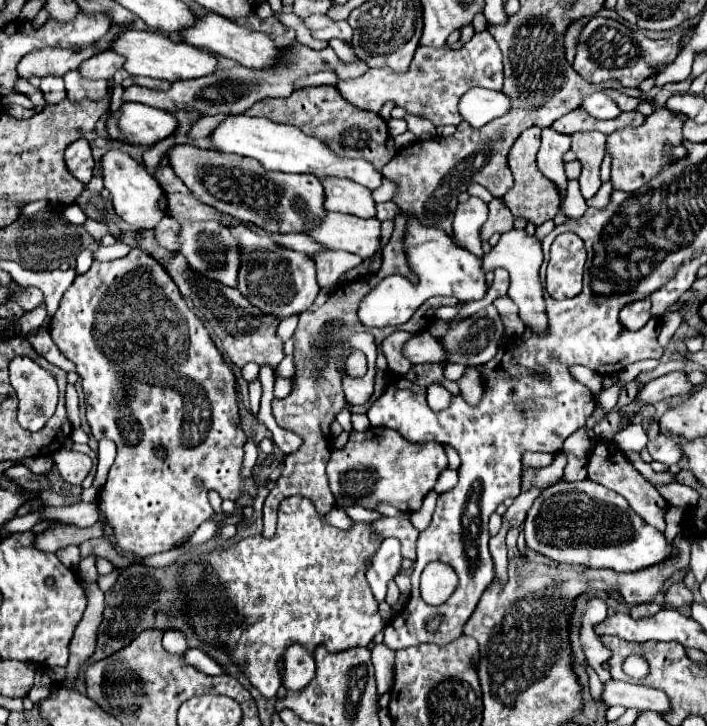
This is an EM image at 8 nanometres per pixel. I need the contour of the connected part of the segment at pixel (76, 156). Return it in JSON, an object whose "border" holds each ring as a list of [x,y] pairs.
{"border":[[[80,137],[68,145],[66,165],[72,171],[72,175],[76,175],[76,179],[80,179],[82,183],[88,183],[92,179],[94,157],[92,157],[92,149],[90,149],[90,143],[86,137]]]}

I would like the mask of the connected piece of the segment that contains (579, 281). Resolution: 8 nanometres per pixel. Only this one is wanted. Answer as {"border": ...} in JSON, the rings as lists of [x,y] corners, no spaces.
{"border":[[[562,233],[552,243],[552,257],[548,263],[548,293],[554,299],[576,297],[583,288],[583,275],[585,273],[586,249],[580,243],[576,233]]]}

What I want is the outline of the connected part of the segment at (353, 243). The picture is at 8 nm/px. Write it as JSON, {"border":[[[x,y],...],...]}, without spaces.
{"border":[[[328,213],[320,227],[308,233],[326,249],[342,249],[370,259],[378,253],[382,233],[378,219],[360,219],[344,213]]]}

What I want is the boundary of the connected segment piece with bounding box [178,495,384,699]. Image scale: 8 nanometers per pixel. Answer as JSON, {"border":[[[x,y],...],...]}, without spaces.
{"border":[[[286,497],[278,507],[274,537],[266,539],[258,533],[232,547],[200,553],[186,561],[178,579],[178,589],[184,593],[180,597],[184,601],[182,613],[202,641],[228,649],[230,661],[242,669],[264,697],[270,699],[280,689],[282,677],[278,663],[290,645],[298,643],[310,653],[322,645],[330,653],[340,653],[352,647],[366,647],[384,627],[382,617],[378,615],[378,601],[364,575],[364,565],[378,545],[378,539],[370,531],[370,523],[354,523],[350,531],[340,531],[324,521],[324,515],[316,511],[308,497]]]}

